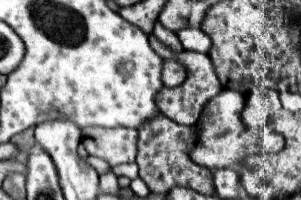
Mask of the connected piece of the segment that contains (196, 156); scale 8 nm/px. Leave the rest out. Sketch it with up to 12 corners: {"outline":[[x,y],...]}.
{"outline":[[222,90],[206,106],[190,152],[210,170],[270,152],[240,124],[244,96]]}

